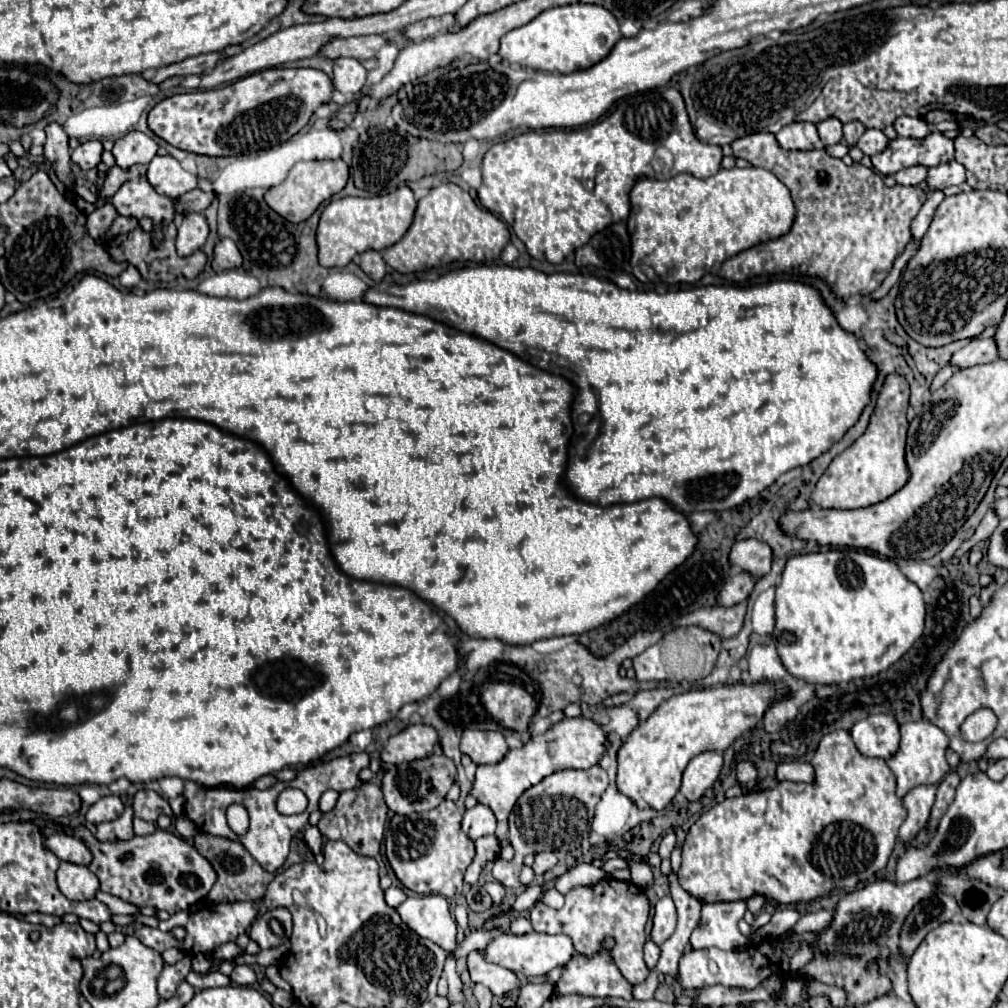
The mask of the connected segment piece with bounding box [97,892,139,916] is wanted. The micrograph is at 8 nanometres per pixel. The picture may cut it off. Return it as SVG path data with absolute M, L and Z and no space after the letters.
M97 892L97 898L99 898L103 904L107 904L113 914L131 914L131 916L139 914L139 908L137 906L131 906L131 902L123 902L121 898L115 898L113 894Z

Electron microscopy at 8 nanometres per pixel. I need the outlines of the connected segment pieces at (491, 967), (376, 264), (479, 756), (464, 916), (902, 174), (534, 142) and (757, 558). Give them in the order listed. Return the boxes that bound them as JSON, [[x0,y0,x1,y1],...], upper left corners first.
[[467,952,521,996],[359,250,387,282],[461,730,509,764],[454,905,471,936],[895,166,927,186],[477,88,723,264],[729,538,773,578]]

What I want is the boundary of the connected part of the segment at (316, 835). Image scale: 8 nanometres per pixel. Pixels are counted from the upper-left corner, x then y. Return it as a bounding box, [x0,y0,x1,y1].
[305,826,321,854]

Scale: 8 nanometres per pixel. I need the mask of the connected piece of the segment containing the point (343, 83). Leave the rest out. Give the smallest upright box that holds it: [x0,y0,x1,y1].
[333,58,367,96]

